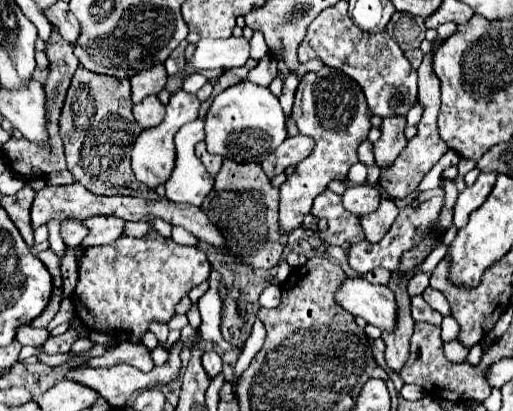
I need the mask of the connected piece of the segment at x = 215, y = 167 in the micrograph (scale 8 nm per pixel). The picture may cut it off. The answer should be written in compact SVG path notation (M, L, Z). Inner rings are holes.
M199 142L197 148L195 148L195 152L197 152L197 158L205 164L207 172L209 172L211 176L215 176L215 174L219 172L221 164L223 164L223 158L221 158L221 156L215 156L215 154L209 154L209 152L205 150L205 142Z

